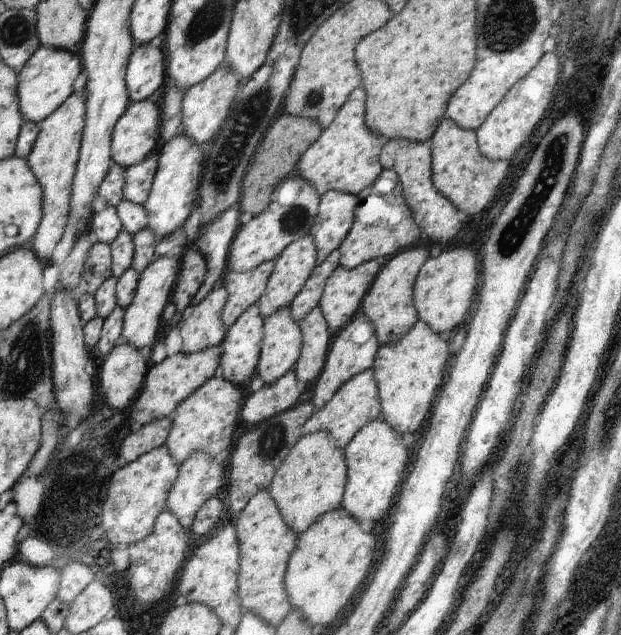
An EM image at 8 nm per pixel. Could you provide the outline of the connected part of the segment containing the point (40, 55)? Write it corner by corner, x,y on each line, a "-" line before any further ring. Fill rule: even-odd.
42,45
18,73
21,111
26,121
17,142
16,155
28,160
40,132
40,123
72,96
77,87
74,82
84,76
84,64
81,57
71,51

